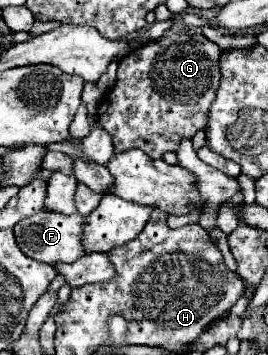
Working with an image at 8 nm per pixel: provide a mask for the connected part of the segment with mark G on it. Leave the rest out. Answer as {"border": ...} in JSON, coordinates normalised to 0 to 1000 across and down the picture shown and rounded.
{"border":[[[646,68],[586,118],[504,141],[481,163],[444,175],[437,231],[392,270],[362,310],[362,338],[407,377],[422,377],[429,428],[511,411],[563,445],[601,445],[616,428],[653,428],[660,389],[713,389],[735,366],[772,355],[772,315],[817,242],[817,158],[825,135],[757,96],[720,96],[683,68]]]}

